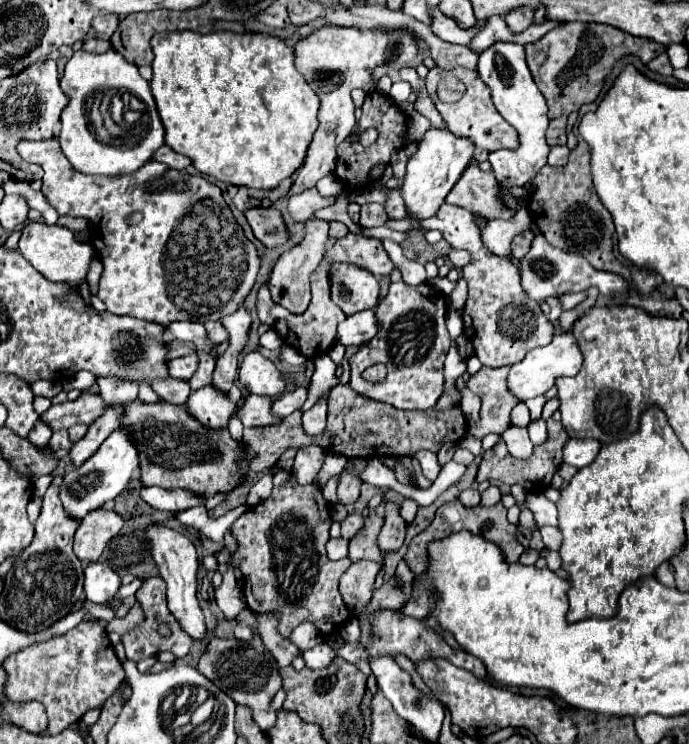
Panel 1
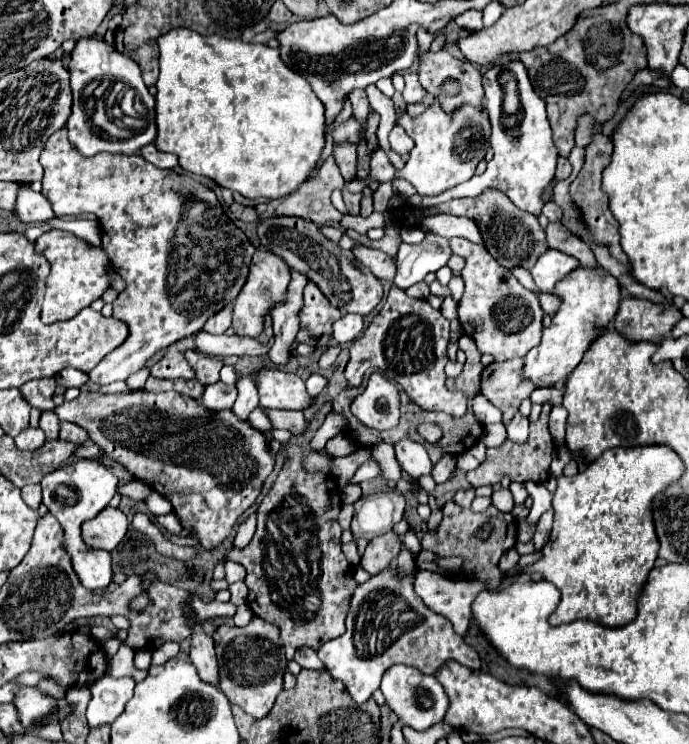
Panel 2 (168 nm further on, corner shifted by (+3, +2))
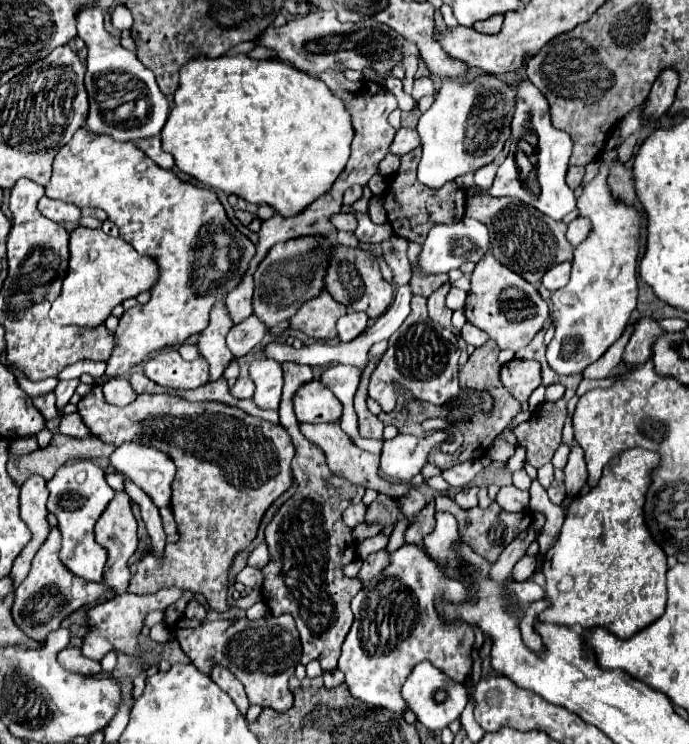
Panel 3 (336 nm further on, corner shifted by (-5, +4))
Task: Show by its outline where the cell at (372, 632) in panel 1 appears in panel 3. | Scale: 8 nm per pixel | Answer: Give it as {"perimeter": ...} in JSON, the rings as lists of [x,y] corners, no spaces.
{"perimeter":[[[408,543],[394,551],[390,565],[358,591],[350,603],[356,609],[356,621],[338,659],[338,669],[346,675],[346,685],[354,697],[402,715],[406,703],[400,697],[400,687],[416,663],[426,659],[458,683],[468,677],[474,631],[468,623],[446,621],[436,611],[436,595],[446,603],[466,603],[470,597],[462,581],[442,573],[438,563],[428,559],[426,551]]]}

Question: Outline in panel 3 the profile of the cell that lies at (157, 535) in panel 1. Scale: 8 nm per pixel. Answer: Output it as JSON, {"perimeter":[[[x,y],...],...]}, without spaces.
{"perimeter":[[[214,663],[212,671],[210,671],[210,677],[214,679],[214,683],[216,683],[220,689],[224,689],[224,691],[234,699],[234,703],[238,705],[238,709],[240,709],[242,715],[244,715],[246,709],[250,707],[250,703],[248,703],[248,697],[246,697],[246,693],[244,693],[242,683],[240,683],[226,667],[222,667],[222,665],[218,665],[218,663]]]}

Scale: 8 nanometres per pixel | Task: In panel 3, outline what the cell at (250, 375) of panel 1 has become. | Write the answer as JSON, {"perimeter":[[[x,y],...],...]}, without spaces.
{"perimeter":[[[320,381],[304,383],[294,395],[294,413],[308,423],[338,423],[342,417],[342,403]]]}

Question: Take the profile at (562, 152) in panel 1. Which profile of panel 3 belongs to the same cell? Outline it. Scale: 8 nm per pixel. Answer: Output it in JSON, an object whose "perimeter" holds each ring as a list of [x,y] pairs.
{"perimeter":[[[568,167],[568,175],[566,175],[566,183],[570,189],[576,189],[580,185],[584,177],[584,169],[582,167]]]}

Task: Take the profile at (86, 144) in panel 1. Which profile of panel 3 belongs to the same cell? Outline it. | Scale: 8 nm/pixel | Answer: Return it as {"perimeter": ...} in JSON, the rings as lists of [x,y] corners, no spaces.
{"perimeter":[[[98,3],[78,13],[78,37],[84,39],[88,49],[84,85],[88,91],[90,111],[86,127],[92,133],[110,135],[116,141],[132,141],[132,143],[136,143],[138,139],[160,135],[170,111],[168,99],[158,89],[154,73],[138,61],[136,53],[126,51],[120,45],[120,39],[112,37],[104,29],[104,15]]]}

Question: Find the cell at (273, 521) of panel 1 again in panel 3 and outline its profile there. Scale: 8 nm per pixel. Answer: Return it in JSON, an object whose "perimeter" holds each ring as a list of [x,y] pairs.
{"perimeter":[[[282,363],[282,371],[284,371],[284,389],[282,389],[282,399],[280,399],[280,425],[288,431],[288,435],[294,443],[294,449],[296,449],[296,455],[292,459],[292,473],[294,473],[298,487],[296,487],[296,493],[292,495],[292,499],[286,501],[274,513],[270,523],[266,525],[264,537],[266,537],[266,543],[270,549],[270,561],[268,561],[268,565],[262,567],[262,575],[264,575],[262,599],[268,605],[272,615],[278,617],[282,613],[290,613],[296,619],[300,641],[302,641],[302,661],[318,659],[322,669],[336,669],[340,647],[354,621],[352,611],[350,611],[350,599],[362,589],[360,581],[344,575],[344,567],[356,559],[356,543],[352,537],[352,529],[346,527],[346,523],[342,521],[342,513],[350,505],[362,501],[364,487],[352,485],[352,483],[344,481],[342,477],[334,477],[326,465],[324,451],[320,447],[316,447],[314,443],[310,443],[298,429],[298,419],[292,409],[292,395],[296,393],[296,389],[302,383],[312,379],[310,367],[300,365],[300,363]]]}

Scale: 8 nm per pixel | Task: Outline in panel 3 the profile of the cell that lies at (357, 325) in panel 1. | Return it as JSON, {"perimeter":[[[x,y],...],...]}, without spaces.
{"perimeter":[[[346,313],[344,317],[338,319],[336,329],[338,329],[338,337],[342,341],[352,341],[356,339],[360,333],[364,333],[364,329],[368,327],[368,315],[366,313]]]}

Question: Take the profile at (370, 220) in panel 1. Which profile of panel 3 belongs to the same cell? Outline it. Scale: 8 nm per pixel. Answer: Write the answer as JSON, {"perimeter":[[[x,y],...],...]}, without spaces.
{"perimeter":[[[374,195],[368,203],[368,215],[374,223],[384,223],[386,221],[386,211],[382,205],[382,195]]]}

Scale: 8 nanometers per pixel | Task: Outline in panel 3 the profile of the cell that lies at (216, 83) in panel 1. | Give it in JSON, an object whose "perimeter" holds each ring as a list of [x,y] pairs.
{"perimeter":[[[198,55],[198,59],[190,59],[190,63],[182,65],[180,85],[174,93],[174,107],[170,109],[168,121],[166,121],[160,137],[162,137],[162,149],[174,157],[176,167],[180,171],[184,171],[186,175],[190,175],[214,189],[220,189],[224,193],[234,193],[238,197],[244,197],[250,203],[258,203],[258,205],[266,203],[266,205],[274,207],[280,215],[288,217],[288,215],[296,215],[298,211],[302,211],[306,205],[310,205],[314,199],[318,199],[332,187],[334,179],[340,175],[340,171],[344,169],[344,165],[350,157],[350,141],[354,137],[354,129],[350,123],[350,115],[344,109],[344,103],[336,95],[332,95],[332,91],[326,87],[326,83],[286,65],[284,61],[250,59],[248,55],[232,55],[232,57],[220,55],[214,59],[206,59],[206,55]]]}

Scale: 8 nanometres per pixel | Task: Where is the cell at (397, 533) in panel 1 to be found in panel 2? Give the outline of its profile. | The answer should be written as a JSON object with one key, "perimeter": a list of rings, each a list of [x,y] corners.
{"perimeter":[[[392,531],[382,537],[374,537],[362,555],[360,567],[364,571],[368,571],[370,575],[376,575],[396,559],[400,547],[402,547],[402,543],[398,537],[394,537]]]}

